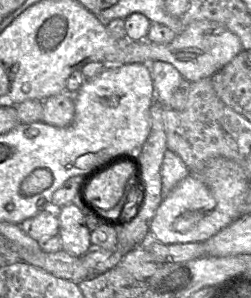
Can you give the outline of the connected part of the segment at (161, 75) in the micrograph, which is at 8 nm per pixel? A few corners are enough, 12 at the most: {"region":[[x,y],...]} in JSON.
{"region":[[149,63],[155,99],[171,108],[183,79],[172,64]]}

